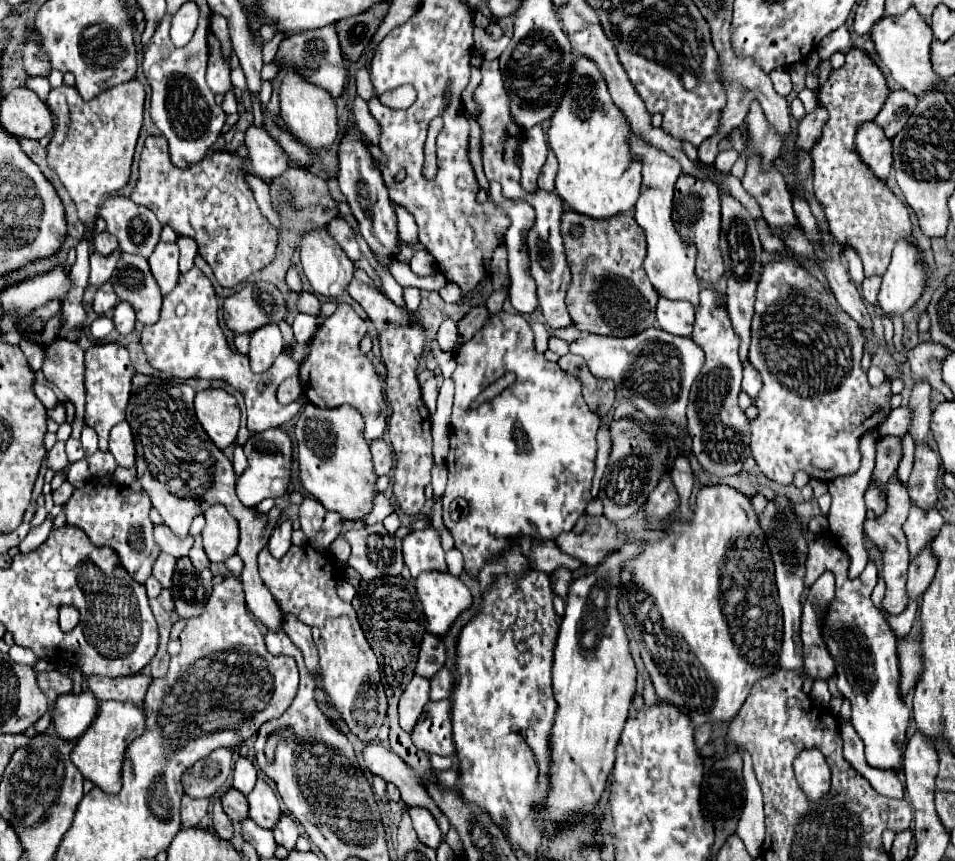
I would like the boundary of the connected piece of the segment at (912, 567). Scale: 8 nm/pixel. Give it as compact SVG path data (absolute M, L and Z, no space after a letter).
M921 552L921 556L917 556L917 560L911 560L909 564L907 598L921 598L925 588L929 586L929 580L933 580L933 556L929 556L929 552Z

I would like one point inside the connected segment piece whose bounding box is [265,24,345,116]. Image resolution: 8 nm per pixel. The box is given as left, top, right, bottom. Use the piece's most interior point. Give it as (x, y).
(316, 55)

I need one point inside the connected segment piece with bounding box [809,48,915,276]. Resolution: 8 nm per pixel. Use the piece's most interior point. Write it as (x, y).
(862, 213)

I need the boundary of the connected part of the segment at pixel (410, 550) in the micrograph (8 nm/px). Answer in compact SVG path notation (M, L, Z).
M431 526L425 530L415 530L403 538L403 558L413 578L425 570L447 570L441 536Z

